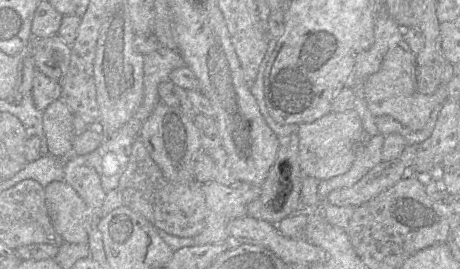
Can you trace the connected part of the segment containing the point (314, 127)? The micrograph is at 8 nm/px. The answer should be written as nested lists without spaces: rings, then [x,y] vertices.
[[[354,110],[330,111],[313,122],[299,124],[297,134],[301,172],[305,177],[320,181],[348,172],[356,158],[356,147],[367,140],[361,120]]]

